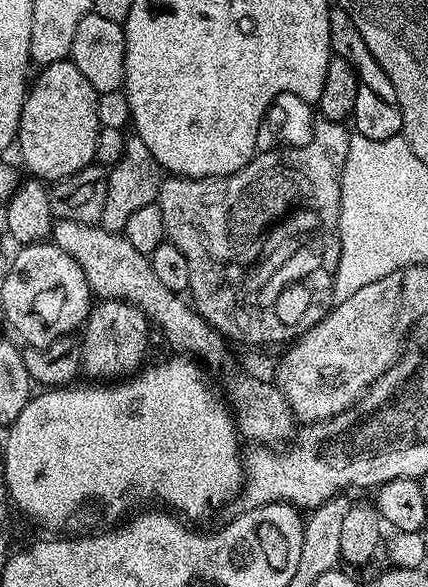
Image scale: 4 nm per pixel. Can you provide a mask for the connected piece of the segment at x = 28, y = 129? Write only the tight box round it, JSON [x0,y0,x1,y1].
[18,59,102,182]

